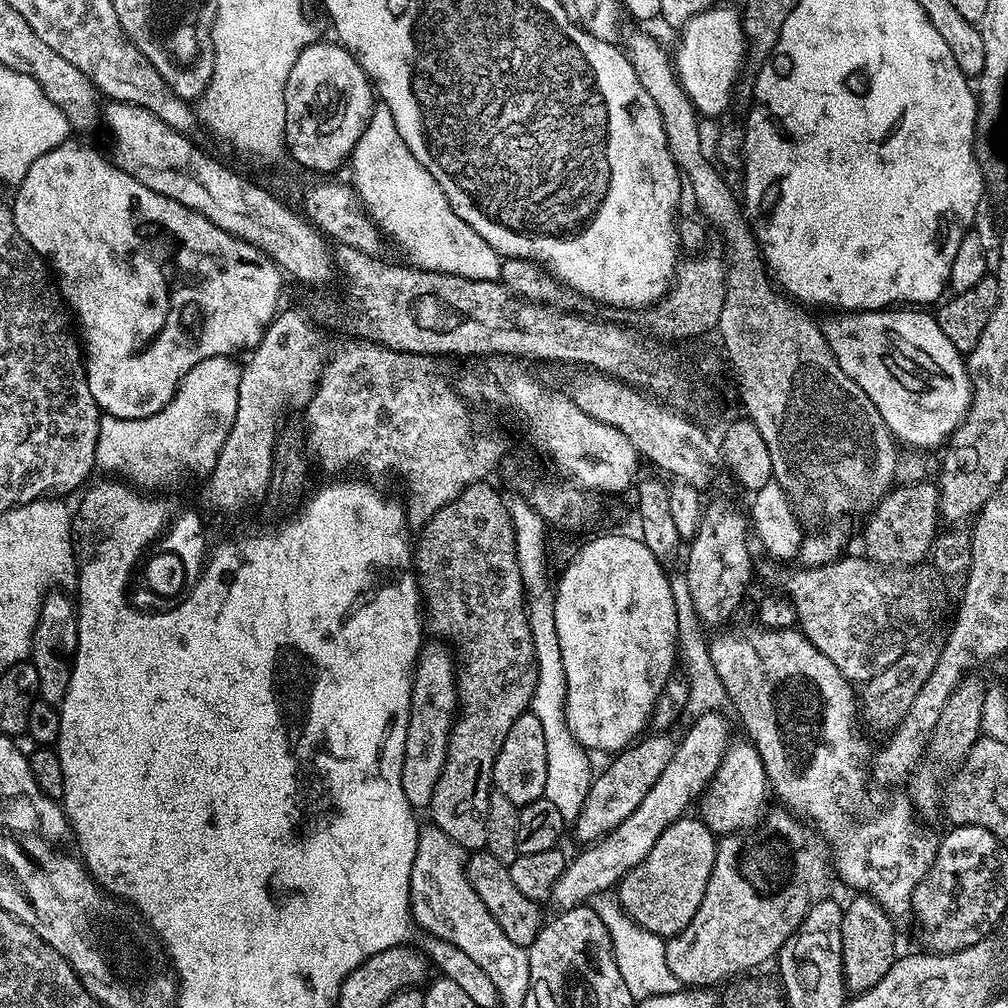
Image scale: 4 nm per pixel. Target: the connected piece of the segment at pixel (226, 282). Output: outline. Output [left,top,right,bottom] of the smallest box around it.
[10,143,282,420]

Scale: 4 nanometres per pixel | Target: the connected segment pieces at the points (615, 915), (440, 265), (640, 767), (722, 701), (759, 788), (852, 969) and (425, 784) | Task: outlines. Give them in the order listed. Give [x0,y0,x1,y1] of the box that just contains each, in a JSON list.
[[590,891,682,1001],[350,102,500,280],[574,733,677,842],[670,578,731,728],[699,739,770,834],[842,894,898,994],[402,642,458,810]]

